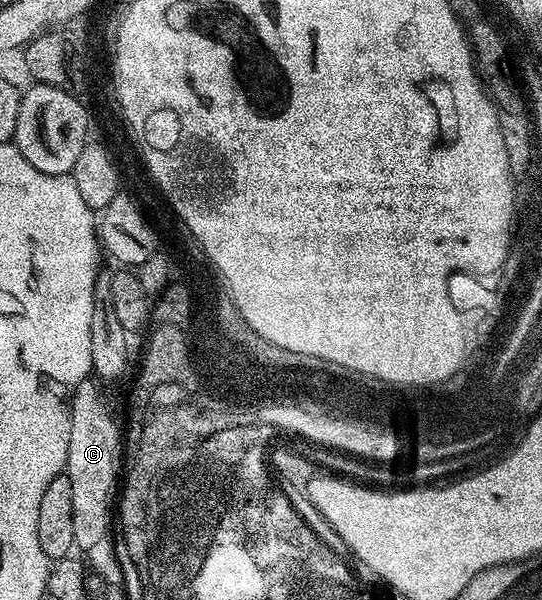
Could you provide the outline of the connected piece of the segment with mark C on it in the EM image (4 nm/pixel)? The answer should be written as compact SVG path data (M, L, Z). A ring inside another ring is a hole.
M93 380L79 383L71 395L69 403L69 447L64 473L71 480L71 497L73 508L73 527L75 528L74 547L78 551L89 550L97 546L109 534L109 525L115 522L115 503L119 498L119 475L123 470L123 430L117 427L115 419L109 415L105 402L101 399L101 390Z

